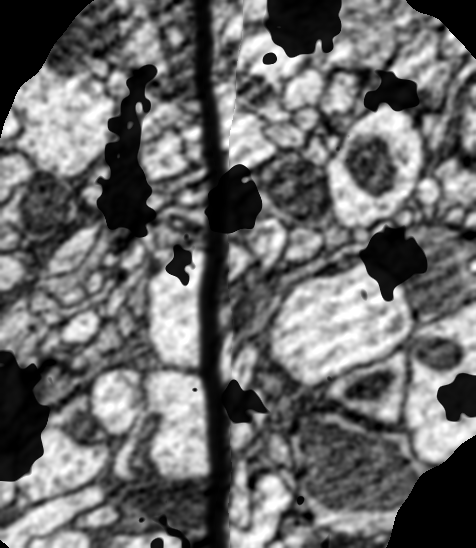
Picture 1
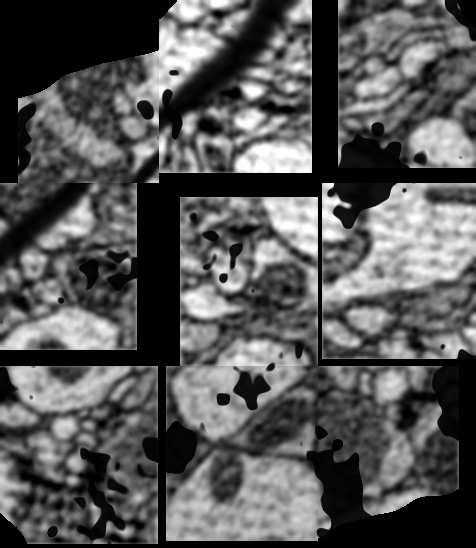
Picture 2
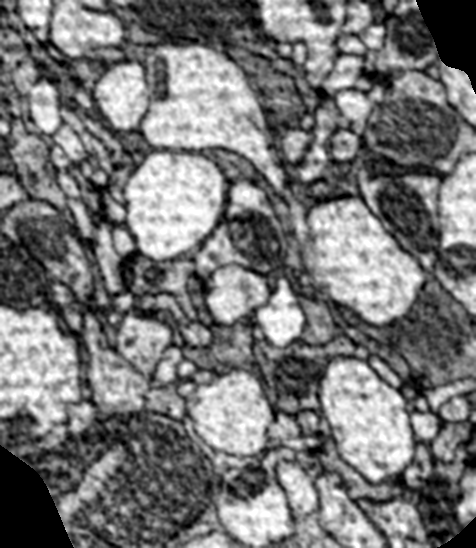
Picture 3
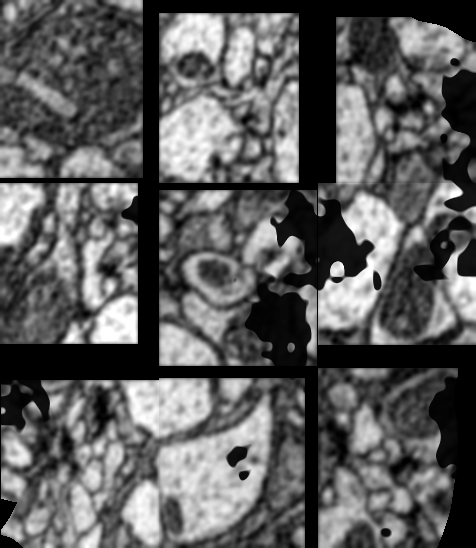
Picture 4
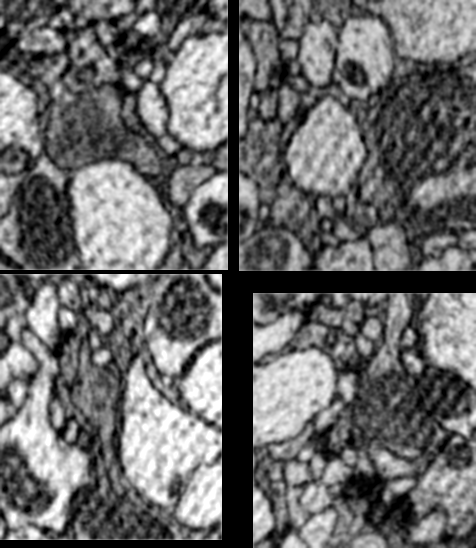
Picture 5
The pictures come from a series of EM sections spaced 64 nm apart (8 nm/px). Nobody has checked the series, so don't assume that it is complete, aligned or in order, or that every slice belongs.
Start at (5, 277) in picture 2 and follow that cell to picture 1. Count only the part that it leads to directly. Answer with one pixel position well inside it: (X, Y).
(305, 118)

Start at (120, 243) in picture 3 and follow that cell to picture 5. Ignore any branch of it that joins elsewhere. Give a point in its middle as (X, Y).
(347, 380)

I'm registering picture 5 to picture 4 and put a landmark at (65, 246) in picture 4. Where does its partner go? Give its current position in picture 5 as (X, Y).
(389, 354)

